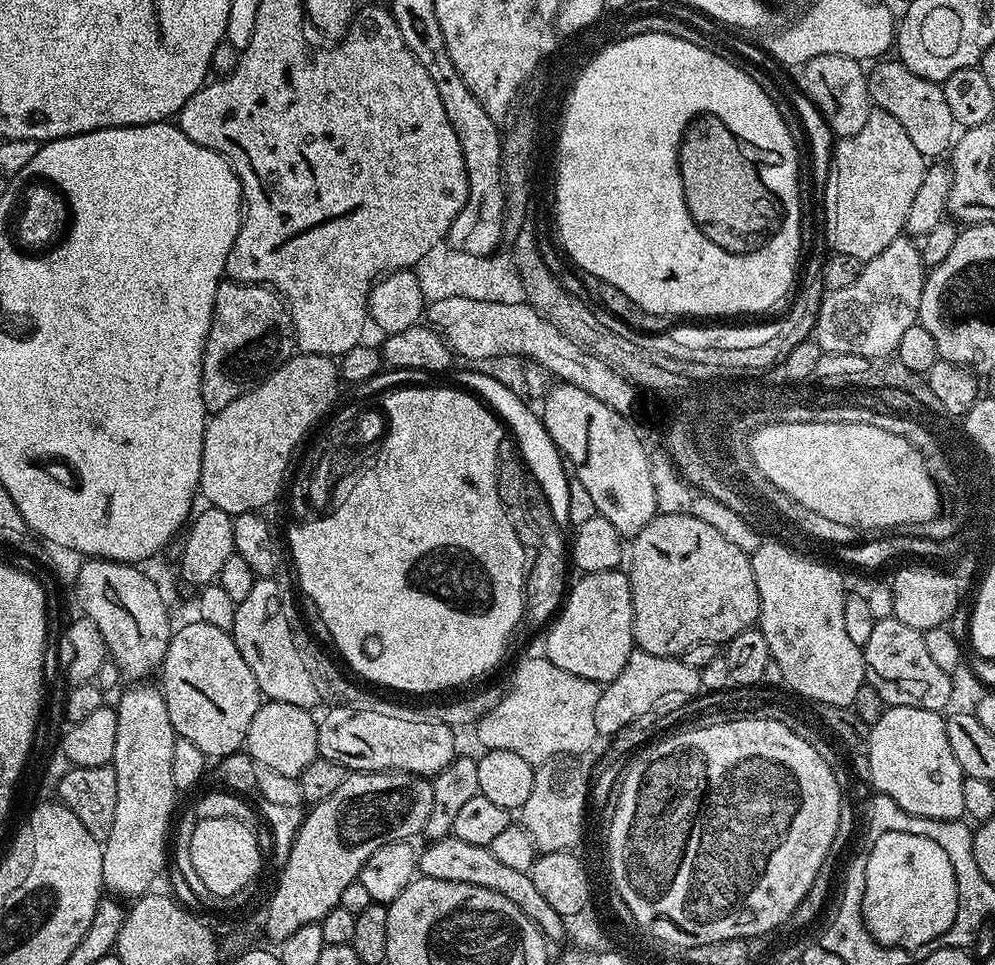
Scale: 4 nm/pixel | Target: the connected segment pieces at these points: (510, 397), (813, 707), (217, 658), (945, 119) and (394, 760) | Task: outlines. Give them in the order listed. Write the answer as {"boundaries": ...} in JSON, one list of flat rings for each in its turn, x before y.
{"boundaries":[[[461,368,455,374,453,383,465,391,473,392,501,420,501,423,515,440,520,456,538,480,539,485,542,486,543,493,546,494,546,500,550,503,550,510,553,511,554,520,561,527,567,527,569,525,570,508,568,470,563,456,560,454,560,449,545,428,543,417,537,411,535,413,520,398,522,396,517,391,504,386,504,384,486,376,486,374,478,374,478,372,467,368]],[[863,670,860,678,855,696,844,703,824,702,824,700,817,700,815,696,812,696,812,700,808,700,802,698,800,692,790,694,790,727,800,738,809,742,810,746,826,759,831,768,842,768,842,765,850,761,853,754,857,752,859,744,861,747,862,740,867,740,872,732,876,732,876,728,879,728,878,723,866,723,860,719,856,698,868,684,870,674,866,674]],[[198,618,193,619,193,624,184,624,181,628,179,625,168,643,166,658,158,669,159,676,158,684,164,693,166,710,179,739,194,742,194,746,209,758,223,758,245,747,250,721,260,709,262,697,258,682,254,682,254,674,250,674,250,666,246,666,246,658,238,654,238,646,229,633,218,630,218,626,203,624]],[[888,59,873,63,868,72,868,93,873,105,901,124,902,130,906,130,906,135,910,137,910,142,914,142,918,149,918,154,925,158,942,157,940,155,944,151,945,155,953,147,954,137,958,132,943,87,937,81,918,78,918,74,900,63,899,59]],[[339,706,332,708,318,720,318,753,323,759,338,762,348,772,409,772,415,776,434,778,458,755,456,736,448,729,449,725,406,718,389,718,385,712,371,712,368,708]]]}

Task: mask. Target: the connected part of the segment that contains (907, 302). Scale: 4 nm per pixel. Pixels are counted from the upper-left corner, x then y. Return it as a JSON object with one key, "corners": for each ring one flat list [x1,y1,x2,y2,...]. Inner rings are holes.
{"corners":[[902,234,882,254,865,263,858,282,825,295,814,333,821,353,862,354,870,362,891,357,902,342,902,333,919,321,925,279,917,241]]}

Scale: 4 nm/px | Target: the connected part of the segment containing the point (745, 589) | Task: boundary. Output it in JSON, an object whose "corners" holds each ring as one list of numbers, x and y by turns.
{"corners":[[661,512,653,516,649,524,642,526,642,530,635,533,631,540,630,559,627,561,627,564,629,563,628,568,626,564,626,575,630,582,630,594,632,595,632,638,635,647,639,651,646,654,680,658,683,657,686,650,690,650,690,646,698,646,699,644,727,645,728,641,734,639,738,634,742,634,742,630,753,627,759,621,760,599,758,598,758,586,754,578,754,570,752,569,749,553,738,550,738,546,734,546,734,542,729,542,724,535,718,534,718,530,714,530,714,526,709,526,708,523,702,522,702,518,686,512,682,514]]}

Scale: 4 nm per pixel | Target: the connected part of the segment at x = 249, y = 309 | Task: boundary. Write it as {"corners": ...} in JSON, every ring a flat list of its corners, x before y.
{"corners":[[224,282,221,283,220,289,216,291,214,298,214,310,212,311,212,321,210,322,210,330,206,338,206,346,204,347,204,361,202,362,202,402,205,409,209,413,222,410,226,406,230,406,230,402,234,402,234,398,242,398,242,394,246,394,250,390,254,390,254,386,258,386,266,377,276,369,279,364,285,364,287,360,294,355,296,348,296,329,292,322,291,311,282,299,279,292,273,290,271,287,262,284,241,284,239,282]]}

